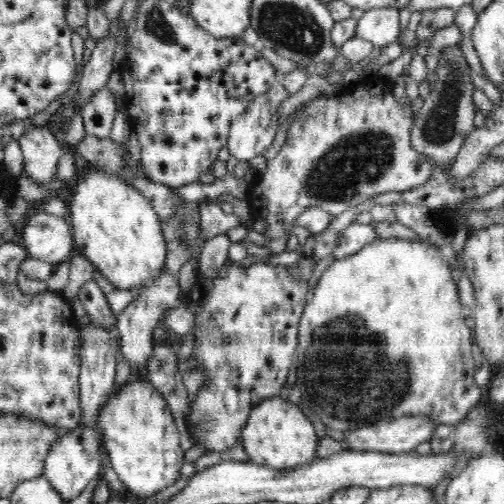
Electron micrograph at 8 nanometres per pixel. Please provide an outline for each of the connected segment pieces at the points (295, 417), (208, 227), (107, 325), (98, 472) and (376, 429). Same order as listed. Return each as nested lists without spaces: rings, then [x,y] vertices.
[[[279,396],[256,404],[241,431],[242,445],[250,462],[272,469],[292,469],[309,464],[316,458],[318,440],[312,421],[302,409]]]
[[[210,200],[208,203],[199,205],[201,238],[206,242],[214,238],[220,232],[226,232],[230,228],[236,228],[241,225],[239,218],[232,212],[226,214],[221,205],[216,200]]]
[[[90,279],[84,282],[76,297],[81,300],[91,322],[99,324],[108,331],[114,328],[116,317],[106,299],[106,294],[96,281]]]
[[[76,426],[68,432],[64,432],[52,444],[51,452],[48,452],[43,474],[48,478],[50,485],[54,486],[54,490],[57,491],[64,503],[74,500],[79,494],[82,494],[82,491],[94,478],[101,477],[103,474],[101,452],[96,435],[96,426],[90,430]]]
[[[408,415],[362,426],[344,434],[350,451],[411,453],[419,444],[435,437],[436,425],[428,415]]]

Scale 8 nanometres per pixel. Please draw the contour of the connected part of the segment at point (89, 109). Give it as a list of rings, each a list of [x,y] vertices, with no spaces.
[[[104,84],[104,88],[97,90],[84,107],[81,108],[86,134],[100,139],[108,139],[118,107],[113,94]]]

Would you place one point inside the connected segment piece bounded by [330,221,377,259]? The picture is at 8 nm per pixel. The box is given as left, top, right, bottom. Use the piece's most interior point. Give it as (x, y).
(356, 236)

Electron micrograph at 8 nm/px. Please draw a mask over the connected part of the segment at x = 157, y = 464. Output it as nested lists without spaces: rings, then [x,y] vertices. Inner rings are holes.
[[[137,380],[115,387],[97,425],[102,428],[112,468],[138,500],[154,496],[179,478],[185,454],[180,448],[180,434],[166,400],[150,382]]]

